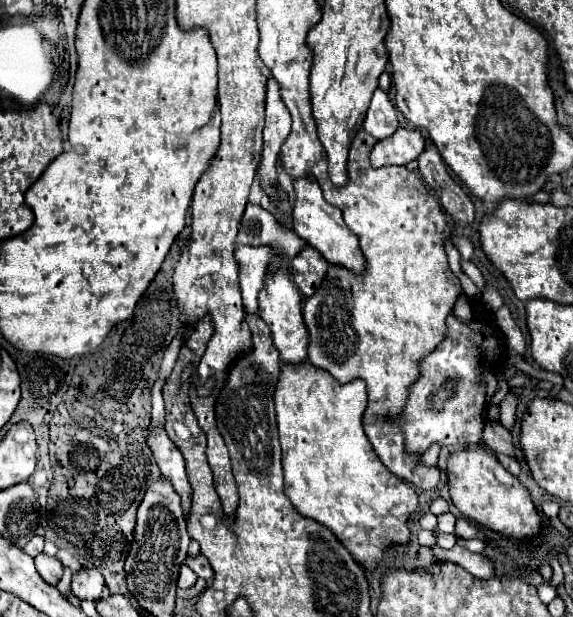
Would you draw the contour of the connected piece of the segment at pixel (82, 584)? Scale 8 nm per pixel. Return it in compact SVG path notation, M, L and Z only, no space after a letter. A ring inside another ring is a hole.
M80 568L72 574L72 592L78 598L100 600L104 596L104 578L96 568Z

